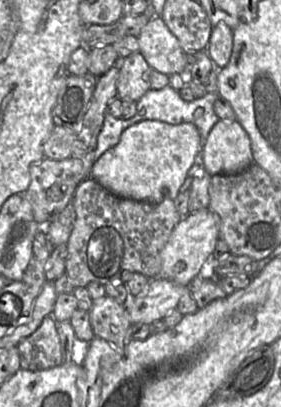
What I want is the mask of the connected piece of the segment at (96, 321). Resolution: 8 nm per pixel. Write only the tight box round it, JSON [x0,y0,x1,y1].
[89,294,132,347]

